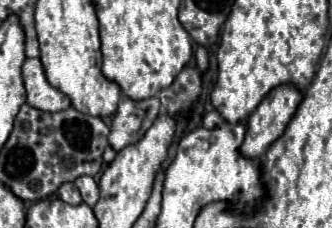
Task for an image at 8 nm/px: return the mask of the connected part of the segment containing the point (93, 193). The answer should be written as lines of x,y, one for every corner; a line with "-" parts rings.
78,177
78,179
74,181
74,185
80,189
82,199
84,199
90,207
94,207
96,201
98,201
98,197
100,197
98,183
96,183
92,177

